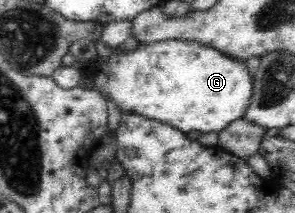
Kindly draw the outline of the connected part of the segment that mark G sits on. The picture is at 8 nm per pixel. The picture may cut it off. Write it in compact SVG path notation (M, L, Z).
M164 40L161 42L138 43L136 49L122 51L112 48L107 58L98 55L85 62L81 68L82 78L92 82L92 88L104 99L111 100L121 112L132 112L158 123L166 123L182 133L199 131L202 134L220 132L230 121L240 118L248 109L252 97L252 78L246 64L216 51L216 48L195 41Z

